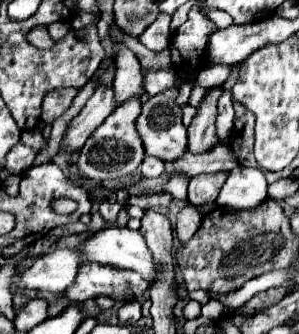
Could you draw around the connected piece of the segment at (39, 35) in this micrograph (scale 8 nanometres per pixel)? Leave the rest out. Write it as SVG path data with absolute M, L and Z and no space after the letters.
M35 26L35 30L29 30L27 34L27 42L37 46L37 48L51 48L55 42L51 40L49 32L45 26Z

